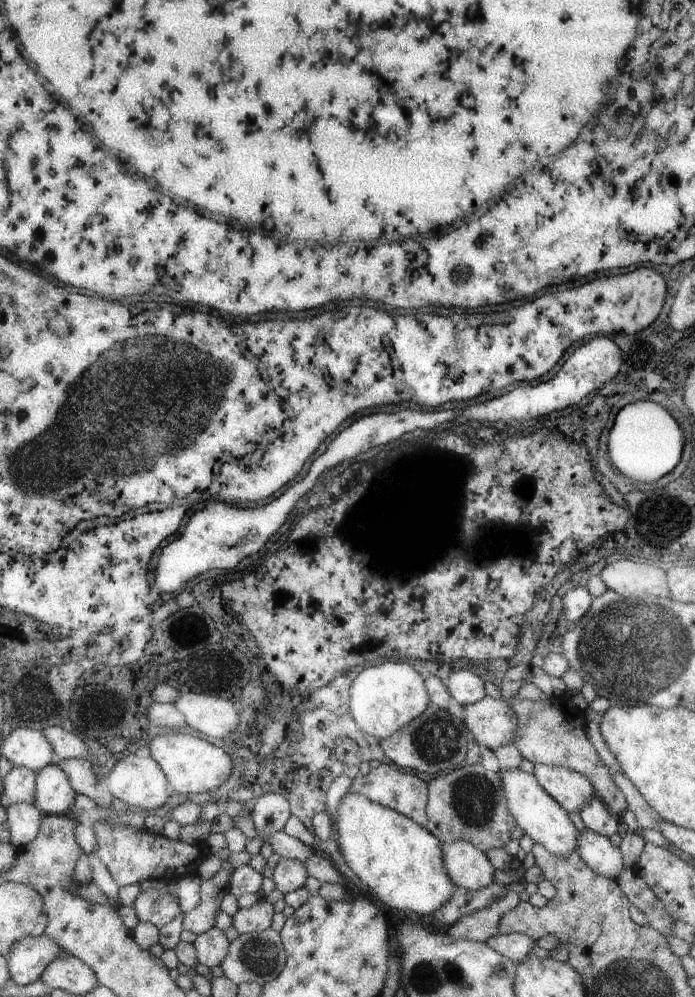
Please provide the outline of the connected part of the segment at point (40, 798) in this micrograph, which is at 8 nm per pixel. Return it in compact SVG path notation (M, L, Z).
M47 764L35 771L33 804L41 814L65 814L73 807L75 793L61 768Z

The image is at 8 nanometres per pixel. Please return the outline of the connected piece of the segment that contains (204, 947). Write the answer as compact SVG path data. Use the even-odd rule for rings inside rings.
M211 927L197 935L192 945L195 948L197 962L209 969L213 966L219 966L219 962L222 962L223 956L227 954L229 940L225 938L222 930Z

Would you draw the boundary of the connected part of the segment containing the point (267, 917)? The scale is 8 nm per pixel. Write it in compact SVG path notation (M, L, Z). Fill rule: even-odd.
M260 897L253 906L249 908L237 908L237 912L231 916L231 926L238 934L247 932L261 932L270 928L271 916L273 916L273 905Z

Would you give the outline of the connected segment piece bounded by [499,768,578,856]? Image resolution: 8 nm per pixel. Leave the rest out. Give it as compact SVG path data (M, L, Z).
M519 768L499 770L499 778L501 778L501 790L503 790L505 804L507 804L507 812L513 816L515 824L523 830L524 834L527 834L534 843L541 844L553 856L571 854L577 844L578 830L569 820L568 812L565 812L539 786L537 779L531 773L526 773Z

